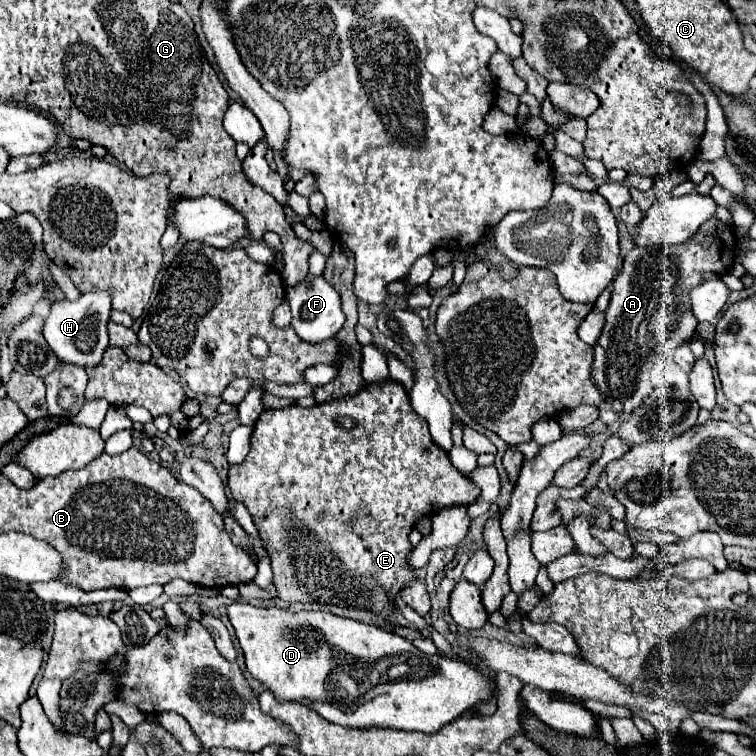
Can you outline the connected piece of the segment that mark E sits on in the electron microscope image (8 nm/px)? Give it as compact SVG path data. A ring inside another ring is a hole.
M394 380L384 382L384 384L368 384L364 386L358 394L338 398L332 402L316 404L312 408L302 408L298 404L280 408L280 410L264 410L254 424L252 432L252 448L248 456L244 458L242 464L234 464L228 468L228 488L232 492L234 500L242 500L254 520L254 526L258 528L258 536L262 542L262 548L268 552L270 566L274 572L274 588L278 596L284 602L320 602L320 604L338 604L338 606L352 606L352 608L362 608L370 610L380 616L390 616L396 608L396 598L400 596L400 590L404 590L410 582L418 578L416 570L408 564L408 554L412 552L412 544L408 540L408 534L414 528L414 522L420 516L432 514L440 508L452 506L452 504L472 504L480 496L480 488L464 476L460 470L456 470L448 458L448 452L442 450L434 440L430 438L428 424L422 416L418 416L410 404L408 392ZM338 416L350 416L356 420L356 426L352 430L342 430L336 424Z

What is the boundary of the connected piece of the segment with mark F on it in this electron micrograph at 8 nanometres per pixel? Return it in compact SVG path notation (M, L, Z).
M306 276L302 282L298 282L296 286L286 288L286 300L292 308L292 326L296 328L296 334L302 340L308 340L312 344L320 342L320 340L328 340L332 338L344 324L346 316L342 312L342 302L340 302L340 294L334 290L334 286L330 282L324 280L324 276Z

